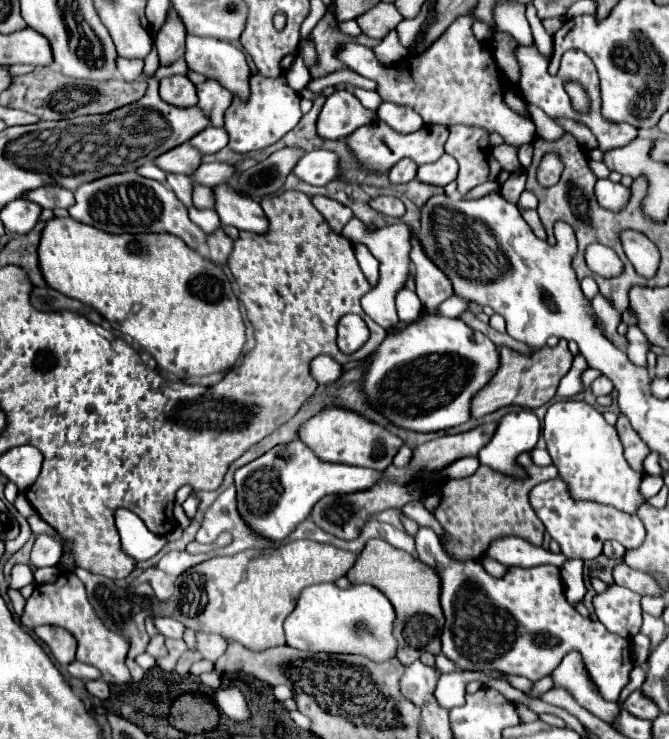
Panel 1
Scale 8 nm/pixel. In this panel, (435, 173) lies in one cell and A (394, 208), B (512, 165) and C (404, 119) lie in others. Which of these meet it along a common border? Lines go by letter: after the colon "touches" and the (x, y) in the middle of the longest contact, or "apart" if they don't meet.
A: apart
B: apart
C: apart

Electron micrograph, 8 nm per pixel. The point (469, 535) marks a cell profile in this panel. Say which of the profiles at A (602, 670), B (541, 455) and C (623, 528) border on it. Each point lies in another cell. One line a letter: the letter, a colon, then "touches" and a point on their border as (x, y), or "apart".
A: touches (456, 556)
B: touches (535, 464)
C: touches (532, 506)

